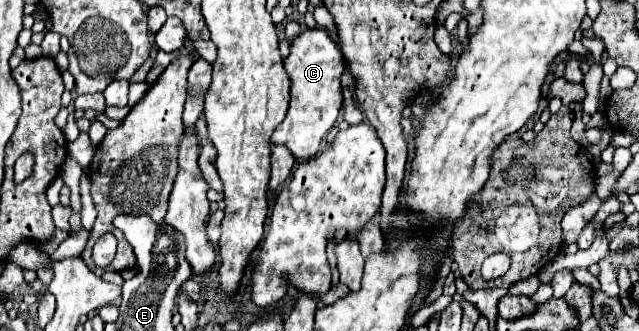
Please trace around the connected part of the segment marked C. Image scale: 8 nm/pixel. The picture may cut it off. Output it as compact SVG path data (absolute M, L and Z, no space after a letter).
M312 28L300 32L290 46L290 56L284 60L284 68L292 80L290 108L284 122L274 130L272 144L284 144L298 160L308 160L318 154L322 138L334 126L342 108L340 76L346 68L346 60L338 44L324 28Z

